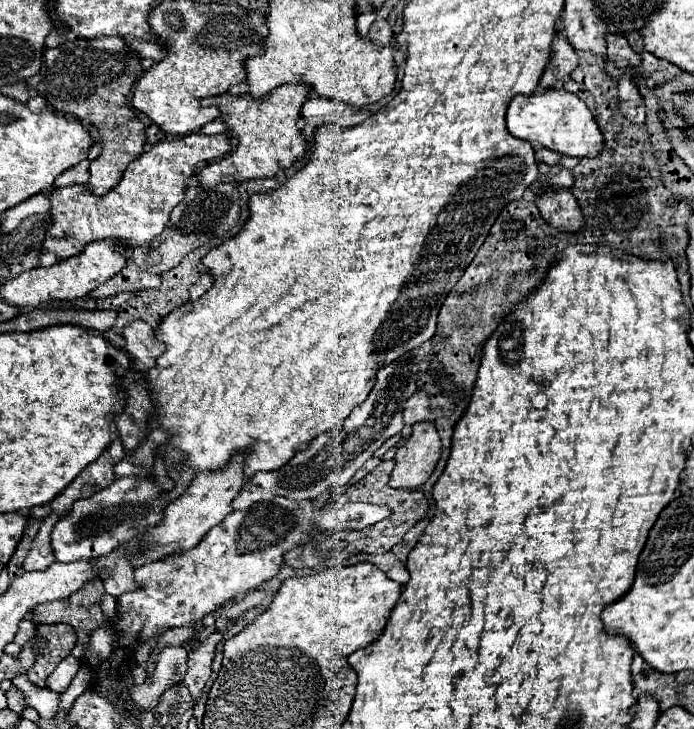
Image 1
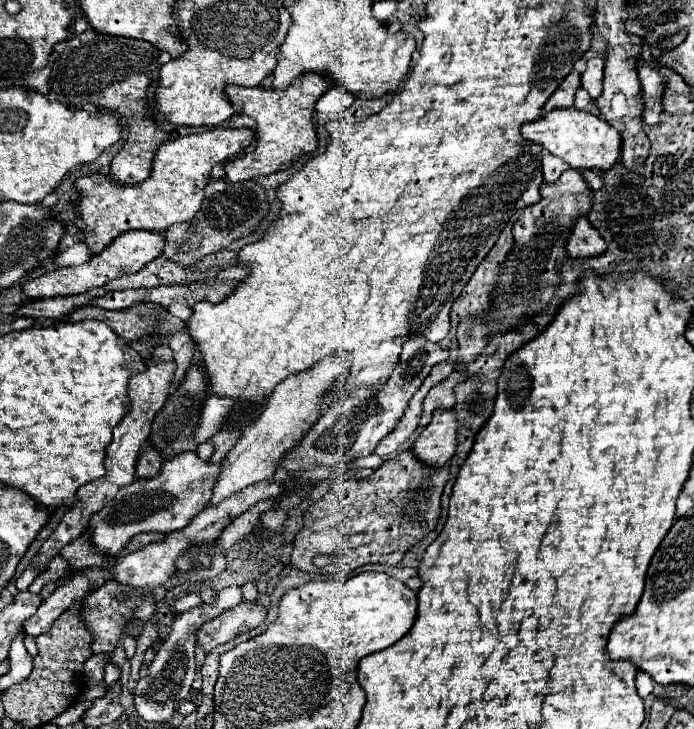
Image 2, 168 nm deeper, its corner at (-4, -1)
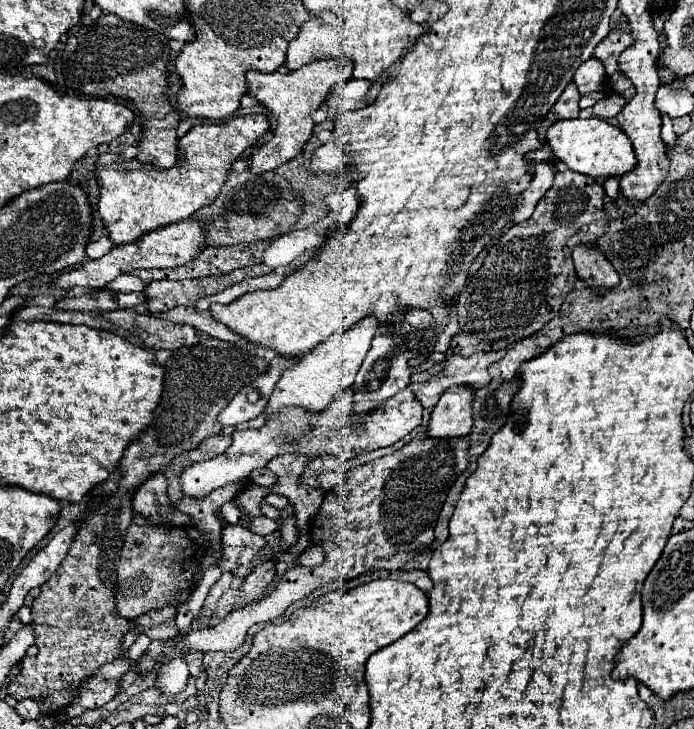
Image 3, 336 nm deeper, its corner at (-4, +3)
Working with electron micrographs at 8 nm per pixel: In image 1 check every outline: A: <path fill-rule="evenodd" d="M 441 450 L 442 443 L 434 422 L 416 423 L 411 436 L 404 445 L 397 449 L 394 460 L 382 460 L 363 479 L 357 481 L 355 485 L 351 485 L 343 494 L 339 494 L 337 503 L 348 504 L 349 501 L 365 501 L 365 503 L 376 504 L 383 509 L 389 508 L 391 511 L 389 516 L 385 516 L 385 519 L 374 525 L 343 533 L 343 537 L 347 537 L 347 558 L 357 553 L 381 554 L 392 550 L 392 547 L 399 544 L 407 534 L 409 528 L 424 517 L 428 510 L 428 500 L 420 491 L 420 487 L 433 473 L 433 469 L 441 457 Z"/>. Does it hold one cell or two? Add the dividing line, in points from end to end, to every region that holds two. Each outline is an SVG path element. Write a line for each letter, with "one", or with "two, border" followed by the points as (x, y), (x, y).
A: two, border (394, 460), (394, 465), (386, 483), (392, 488), (408, 488), (419, 491)

